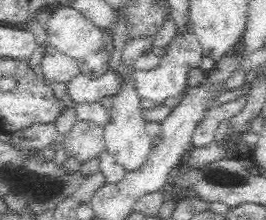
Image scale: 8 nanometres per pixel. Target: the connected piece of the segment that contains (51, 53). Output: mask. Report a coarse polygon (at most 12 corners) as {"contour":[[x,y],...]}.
{"contour":[[49,44],[40,67],[51,85],[81,74],[77,58]]}

